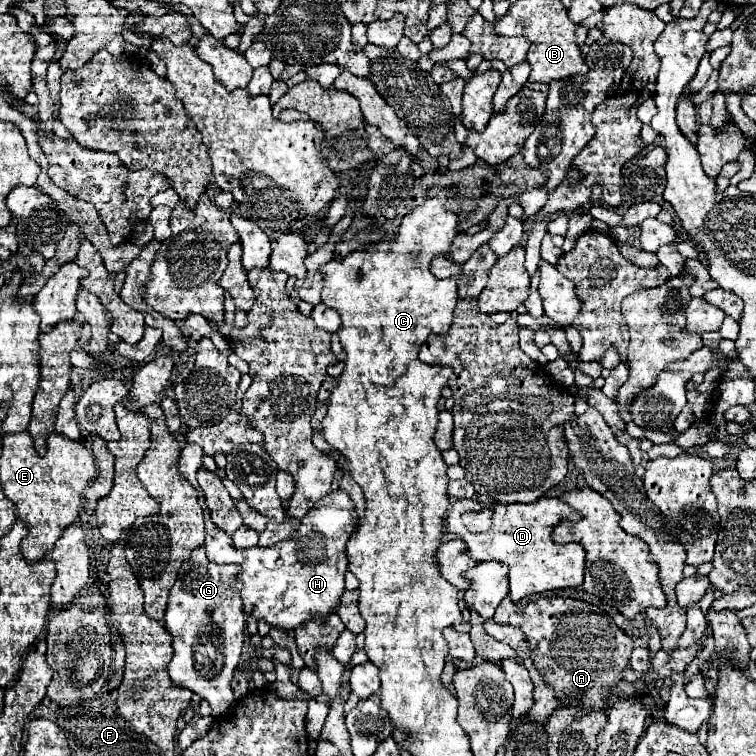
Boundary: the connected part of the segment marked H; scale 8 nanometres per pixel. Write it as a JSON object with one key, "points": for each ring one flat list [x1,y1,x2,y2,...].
{"points":[[333,491,307,511,299,529,283,543,271,547,235,549,231,535,215,527,208,509,204,511,207,557,215,563,237,563,241,567,241,597,247,613,265,619,273,627,295,629,309,617,325,617,335,611,345,591,347,553,345,543,357,525,355,505,345,491]]}

